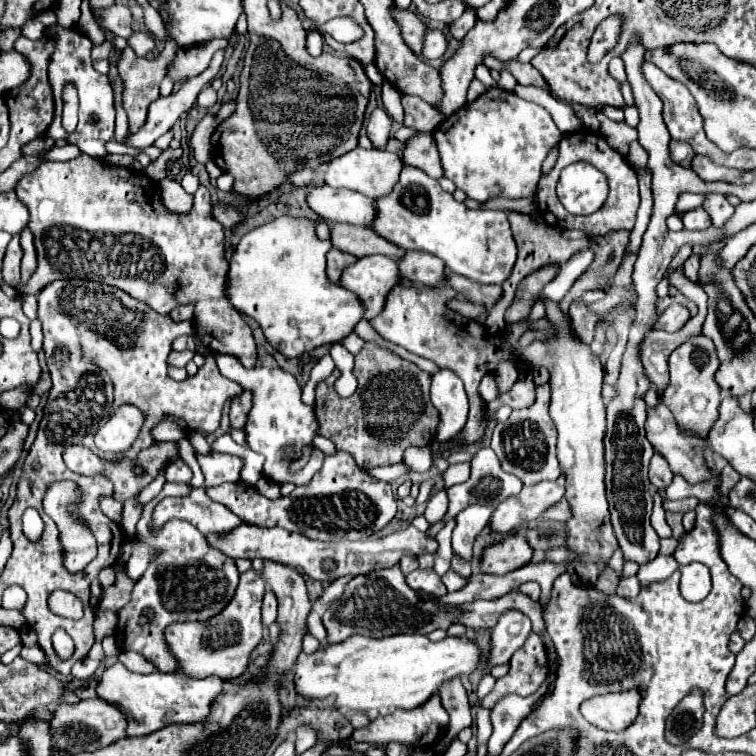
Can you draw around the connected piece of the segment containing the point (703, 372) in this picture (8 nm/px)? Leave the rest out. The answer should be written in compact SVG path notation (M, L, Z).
M704 334L692 336L670 354L668 364L670 364L670 386L664 390L662 400L672 410L680 430L692 432L706 440L710 428L718 420L718 406L720 406L720 386L714 380L720 362L712 338Z

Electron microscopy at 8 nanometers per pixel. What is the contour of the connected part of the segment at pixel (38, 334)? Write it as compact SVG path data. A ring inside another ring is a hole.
M32 320L30 334L32 334L32 348L36 352L40 352L42 350L42 324L40 324L40 320Z

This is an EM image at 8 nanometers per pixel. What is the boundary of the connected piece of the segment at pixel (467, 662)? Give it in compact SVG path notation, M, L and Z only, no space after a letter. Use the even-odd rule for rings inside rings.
M354 634L340 644L328 646L322 646L314 654L302 652L298 656L294 684L302 696L312 698L314 702L334 694L338 698L334 706L342 712L372 708L412 710L434 696L444 682L472 674L482 660L478 644L468 640L466 636L446 636L440 642L432 642L422 634L396 634L386 638L368 638Z

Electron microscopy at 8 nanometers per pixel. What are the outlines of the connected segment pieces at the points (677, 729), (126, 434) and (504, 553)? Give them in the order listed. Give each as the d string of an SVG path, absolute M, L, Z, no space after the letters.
M694 690L688 694L672 712L666 724L666 740L670 744L686 744L702 726L702 714L704 714L704 704L702 704L702 694Z
M122 404L114 416L98 430L96 448L102 452L124 454L136 442L146 416L132 404Z
M510 534L504 542L488 546L484 550L482 572L486 574L508 574L526 566L532 560L532 546L524 534Z

